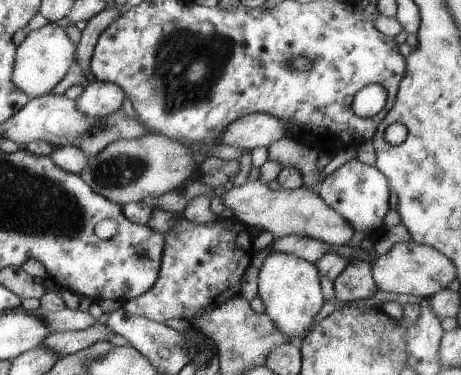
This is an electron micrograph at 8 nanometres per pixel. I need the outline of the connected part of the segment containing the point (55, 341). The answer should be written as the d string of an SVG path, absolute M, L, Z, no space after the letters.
M94 324L79 331L52 331L40 345L50 347L61 358L64 355L89 347L96 341L106 341L114 334L105 324Z

